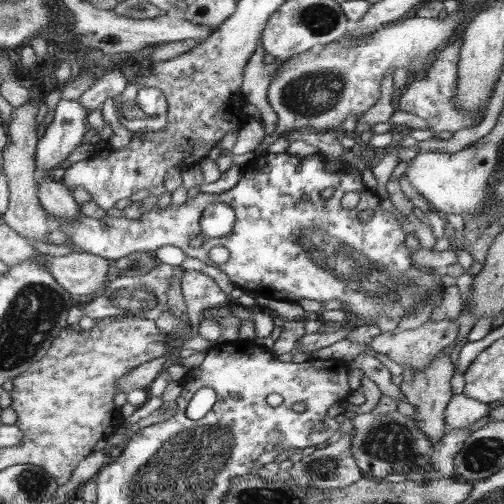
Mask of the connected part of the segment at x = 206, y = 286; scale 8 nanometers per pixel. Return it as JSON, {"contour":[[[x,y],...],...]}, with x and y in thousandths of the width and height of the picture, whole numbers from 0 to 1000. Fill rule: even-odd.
{"contour":[[[367,536],[359,548],[359,577],[377,643],[385,643],[389,651],[401,635],[405,615],[462,599],[425,554],[393,536]]]}

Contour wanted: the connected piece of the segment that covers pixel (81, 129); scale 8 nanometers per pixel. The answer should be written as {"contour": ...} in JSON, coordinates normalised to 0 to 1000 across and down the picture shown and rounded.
{"contour":[[[119,196],[107,218],[107,238],[91,258],[85,274],[79,274],[77,294],[71,294],[71,333],[79,339],[95,339],[115,331],[125,317],[153,290],[167,284],[169,266],[177,262],[177,224],[171,212],[155,198]]]}

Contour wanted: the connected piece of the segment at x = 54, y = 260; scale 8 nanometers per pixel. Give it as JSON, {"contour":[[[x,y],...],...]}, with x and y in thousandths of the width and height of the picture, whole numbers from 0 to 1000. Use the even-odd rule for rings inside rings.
{"contour":[[[139,500],[129,508],[87,508],[89,532],[141,583],[175,587],[210,567],[222,518],[171,500]]]}

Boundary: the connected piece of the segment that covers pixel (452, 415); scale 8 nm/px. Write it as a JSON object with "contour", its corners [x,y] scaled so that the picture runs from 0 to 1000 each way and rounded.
{"contour":[[[899,782],[885,813],[885,837],[891,851],[925,849],[970,821],[970,804],[915,782]]]}

